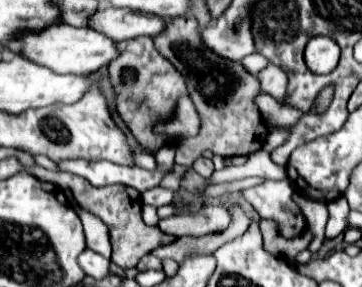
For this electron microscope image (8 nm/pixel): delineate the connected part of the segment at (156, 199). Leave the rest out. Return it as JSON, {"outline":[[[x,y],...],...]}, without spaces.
{"outline":[[[153,188],[153,190],[147,190],[143,194],[143,202],[149,204],[149,206],[155,206],[155,208],[165,206],[165,204],[171,204],[173,198],[175,198],[175,192],[163,190],[163,188]]]}

